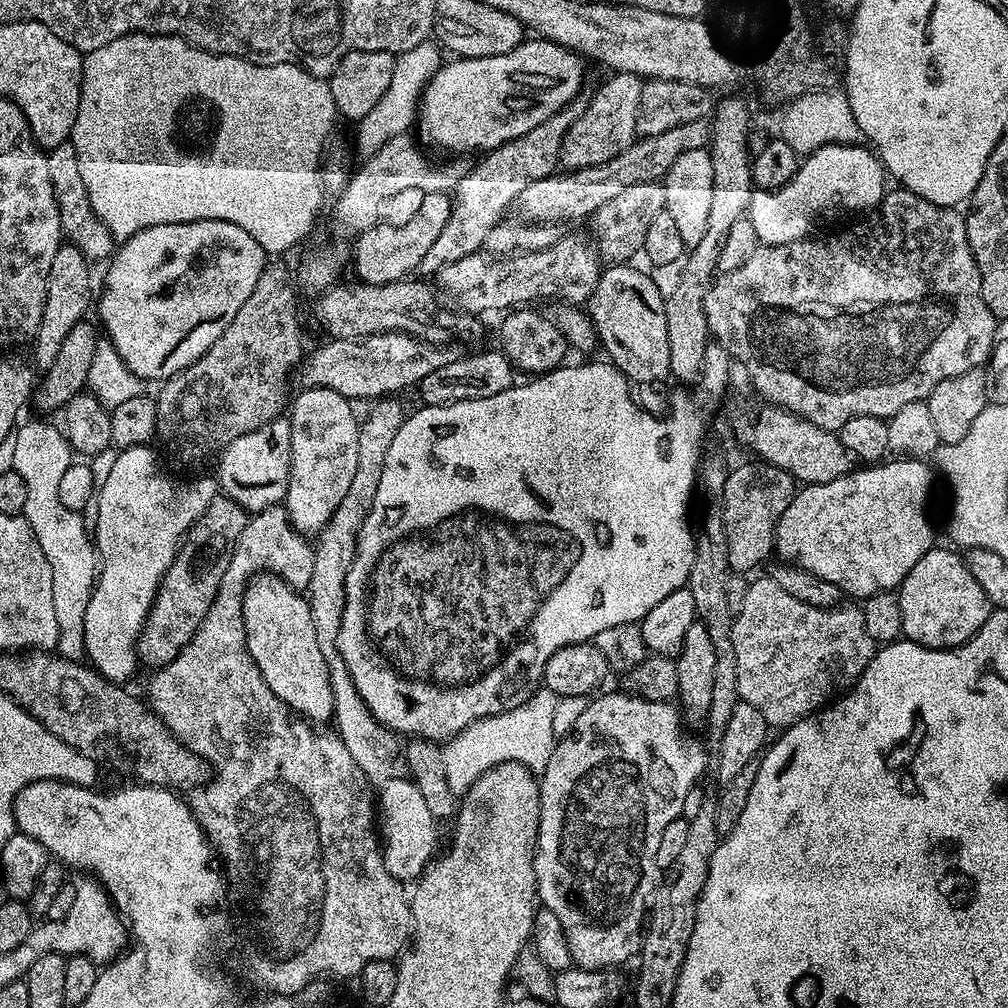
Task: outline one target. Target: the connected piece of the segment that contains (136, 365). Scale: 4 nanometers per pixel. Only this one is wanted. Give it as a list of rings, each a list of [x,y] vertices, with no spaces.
[[[195,220],[185,224],[163,224],[162,226],[150,226],[146,230],[138,230],[138,234],[123,241],[115,249],[114,255],[107,265],[109,268],[108,273],[104,276],[104,293],[101,296],[99,293],[98,296],[101,320],[99,323],[102,328],[102,323],[104,323],[104,328],[108,331],[105,332],[106,338],[116,347],[118,354],[122,354],[122,362],[126,362],[126,366],[130,366],[130,370],[134,370],[136,374],[145,378],[177,376],[179,372],[189,368],[194,361],[200,360],[202,354],[206,354],[206,350],[210,350],[210,346],[214,346],[214,342],[218,342],[218,338],[224,333],[226,326],[230,326],[230,322],[234,322],[234,314],[238,314],[238,310],[242,310],[242,302],[246,302],[246,298],[250,298],[250,294],[254,294],[254,286],[258,286],[258,278],[262,278],[266,267],[264,259],[266,259],[264,248],[258,246],[258,242],[254,242],[254,238],[250,238],[250,234],[246,234],[246,230],[242,230],[242,226],[238,226],[234,222]]]

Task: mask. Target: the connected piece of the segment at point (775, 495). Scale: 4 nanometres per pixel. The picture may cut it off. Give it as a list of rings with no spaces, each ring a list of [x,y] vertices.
[[[755,462],[733,467],[724,487],[724,525],[726,526],[726,554],[733,573],[748,574],[774,552],[776,527],[786,514],[786,506],[796,497],[797,481],[786,470],[773,464]]]

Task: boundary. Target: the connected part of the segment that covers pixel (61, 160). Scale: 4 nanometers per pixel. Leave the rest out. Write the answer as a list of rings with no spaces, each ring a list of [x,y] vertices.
[[[69,142],[60,144],[47,153],[50,166],[50,182],[54,186],[54,198],[58,202],[60,230],[67,243],[75,244],[78,250],[90,262],[107,261],[114,252],[114,237],[110,230],[94,214],[94,206],[90,206],[90,194],[86,190],[86,182],[82,182],[82,174],[78,170],[78,154],[74,154],[74,146]]]

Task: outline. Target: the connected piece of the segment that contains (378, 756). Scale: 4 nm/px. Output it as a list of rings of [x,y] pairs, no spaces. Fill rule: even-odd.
[[[377,399],[365,416],[363,413],[358,434],[358,470],[350,481],[349,493],[346,498],[342,498],[342,506],[338,506],[328,525],[318,533],[314,544],[314,574],[306,589],[310,614],[314,618],[314,630],[318,634],[318,646],[326,658],[330,674],[334,728],[346,750],[350,750],[350,758],[358,762],[362,774],[366,774],[370,782],[387,782],[403,777],[406,772],[404,748],[401,737],[384,724],[379,724],[372,717],[372,712],[364,704],[364,700],[356,693],[352,675],[340,656],[336,639],[342,622],[346,574],[352,565],[352,555],[356,552],[356,539],[362,530],[362,524],[366,522],[366,514],[370,514],[370,506],[374,506],[374,494],[378,494],[378,482],[382,482],[382,466],[386,466],[390,442],[394,442],[394,434],[398,434],[406,419],[406,411],[404,412],[403,406],[396,400],[399,399]]]

